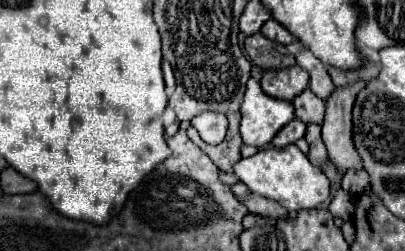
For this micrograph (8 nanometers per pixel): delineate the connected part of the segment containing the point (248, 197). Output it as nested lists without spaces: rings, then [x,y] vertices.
[[[236,182],[236,184],[232,186],[232,192],[236,194],[236,198],[238,198],[252,214],[272,216],[272,218],[284,218],[284,216],[286,216],[286,210],[284,210],[276,200],[270,200],[270,198],[264,198],[264,196],[258,196],[258,194],[250,192],[248,186],[242,184],[242,182]]]

